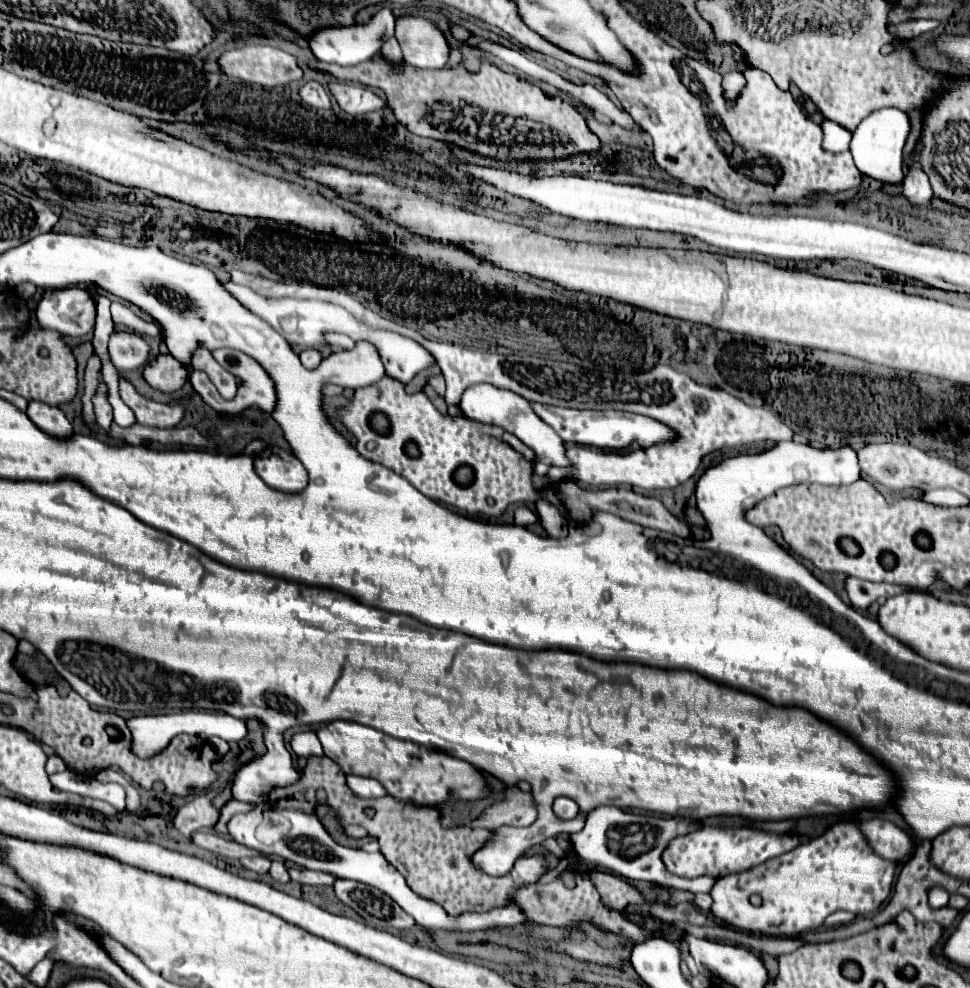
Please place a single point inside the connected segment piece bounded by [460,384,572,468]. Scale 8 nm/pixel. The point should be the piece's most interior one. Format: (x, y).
(484, 402)

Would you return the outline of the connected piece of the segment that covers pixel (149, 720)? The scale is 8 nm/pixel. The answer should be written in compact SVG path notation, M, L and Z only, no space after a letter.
M170 712L169 714L160 715L141 715L127 720L128 730L132 734L132 744L130 750L138 758L152 758L160 754L174 736L178 734L196 734L202 740L210 736L218 736L226 742L238 742L246 736L246 724L242 720L236 720L228 714L219 712Z

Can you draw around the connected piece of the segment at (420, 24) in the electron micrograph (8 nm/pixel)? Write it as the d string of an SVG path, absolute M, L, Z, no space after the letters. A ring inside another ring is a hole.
M398 16L396 38L402 46L404 60L418 68L444 68L450 46L442 30L424 16Z

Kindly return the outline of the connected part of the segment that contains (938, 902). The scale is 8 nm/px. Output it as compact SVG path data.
M932 888L930 892L928 892L928 900L930 900L930 906L932 908L940 908L940 906L946 906L946 902L948 902L948 894L946 894L946 890L944 888Z

